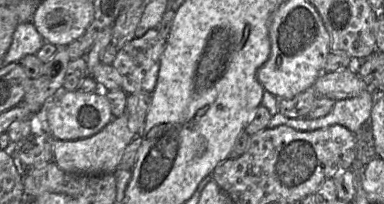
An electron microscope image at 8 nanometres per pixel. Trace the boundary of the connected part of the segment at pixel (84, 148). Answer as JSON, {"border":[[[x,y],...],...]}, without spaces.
{"border":[[[125,114],[114,117],[102,130],[95,135],[77,140],[62,141],[53,138],[48,129],[47,133],[35,138],[45,138],[52,146],[53,161],[64,172],[70,174],[110,174],[119,166],[126,146],[135,138],[135,134],[128,128],[128,117]]]}

